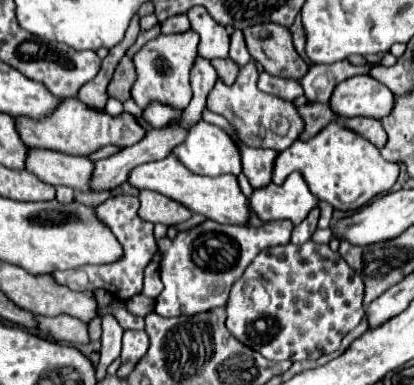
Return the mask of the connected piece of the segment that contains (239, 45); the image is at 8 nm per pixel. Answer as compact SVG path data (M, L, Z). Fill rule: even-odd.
M235 30L231 36L231 50L229 50L229 58L237 64L237 66L245 66L247 62L251 62L251 54L247 52L245 40L241 30Z

